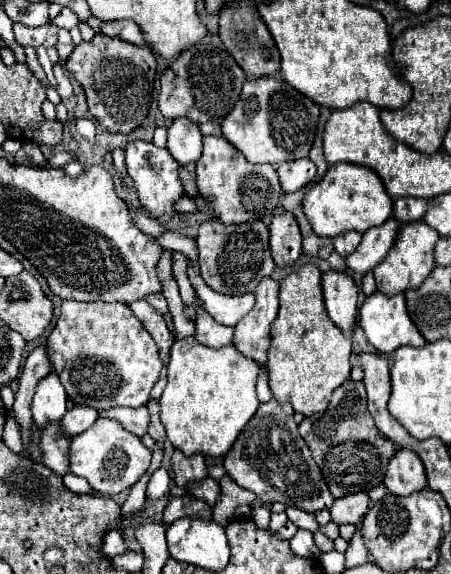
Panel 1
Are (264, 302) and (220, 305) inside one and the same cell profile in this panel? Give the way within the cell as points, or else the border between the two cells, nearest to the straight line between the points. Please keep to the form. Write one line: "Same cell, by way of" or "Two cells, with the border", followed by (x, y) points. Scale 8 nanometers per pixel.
Two cells, with the border (235, 327), (239, 323), (239, 320), (241, 320), (241, 318), (243, 318), (245, 314), (248, 314), (253, 309), (253, 306), (255, 305), (254, 293)

